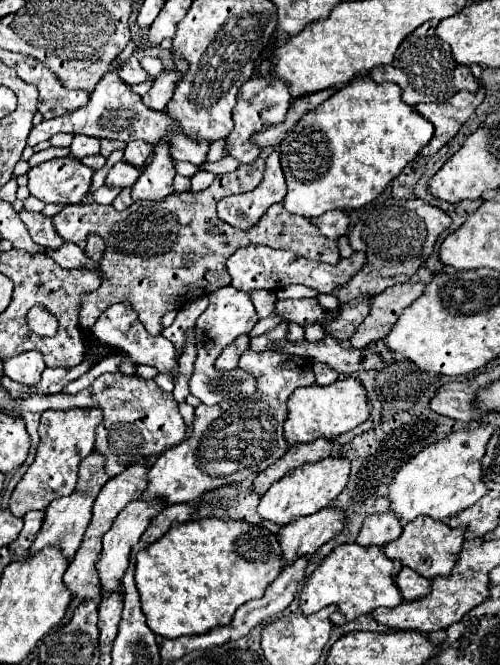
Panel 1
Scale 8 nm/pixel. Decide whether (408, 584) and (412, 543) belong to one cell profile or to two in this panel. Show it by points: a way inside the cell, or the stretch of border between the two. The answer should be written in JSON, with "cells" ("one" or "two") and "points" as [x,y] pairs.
{"cells":"two","points":[[402,566],[406,566],[407,568],[414,570],[415,572],[417,572],[417,574],[421,574],[421,576],[428,578],[430,581]]}

